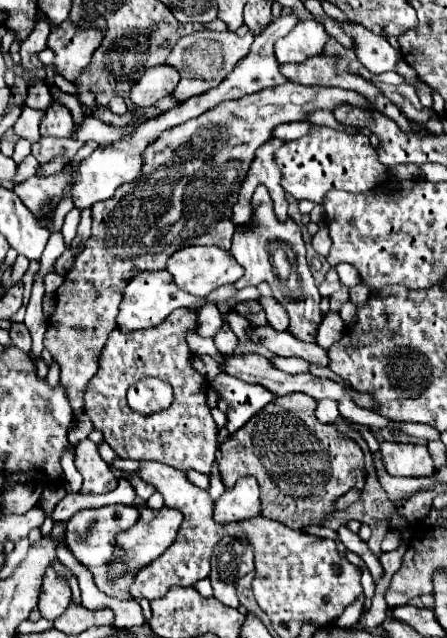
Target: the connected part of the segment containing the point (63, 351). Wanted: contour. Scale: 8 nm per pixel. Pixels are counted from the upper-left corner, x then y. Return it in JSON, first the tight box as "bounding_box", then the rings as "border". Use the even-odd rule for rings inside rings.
{"bounding_box":[44,83,376,415],"border":[[[284,83],[278,87],[270,87],[266,91],[258,91],[254,95],[246,95],[236,101],[220,103],[218,107],[194,117],[172,131],[164,131],[156,143],[152,143],[144,153],[142,175],[130,183],[118,187],[118,191],[92,207],[92,235],[86,241],[86,247],[80,255],[76,255],[72,269],[64,277],[62,287],[56,291],[56,309],[50,315],[48,331],[44,335],[44,347],[50,355],[60,363],[62,375],[60,383],[66,387],[70,405],[74,415],[82,413],[82,391],[94,371],[98,369],[98,351],[102,343],[106,343],[106,335],[114,329],[114,321],[118,315],[122,285],[128,283],[138,271],[156,271],[164,269],[166,261],[172,253],[188,245],[218,245],[230,249],[230,239],[234,233],[232,223],[232,207],[238,203],[238,191],[248,175],[248,167],[254,159],[254,153],[260,145],[272,139],[272,133],[282,123],[304,121],[316,109],[334,111],[338,105],[352,105],[366,111],[376,111],[376,107],[356,91],[336,89],[336,87],[310,87],[298,83]],[[138,235],[140,251],[134,251],[134,239]]]}

